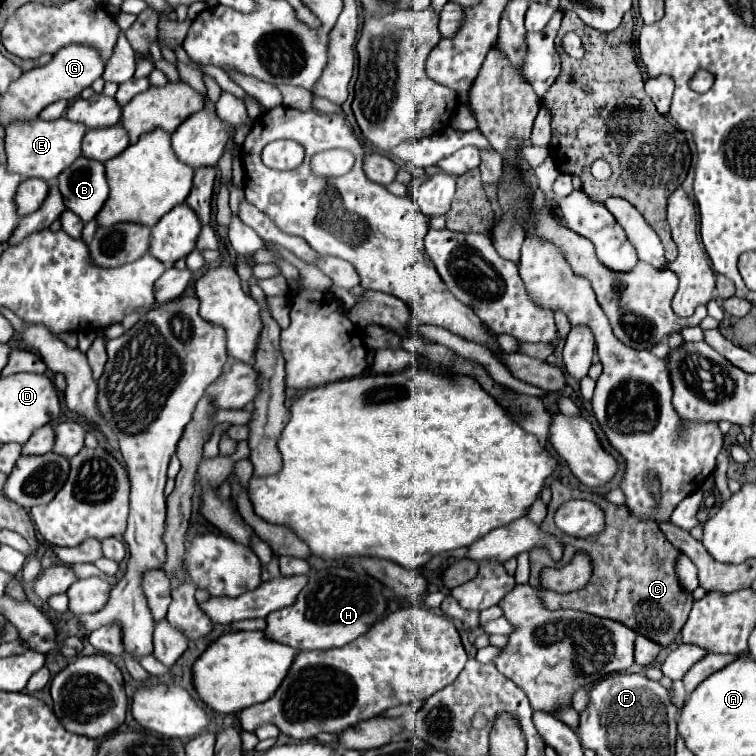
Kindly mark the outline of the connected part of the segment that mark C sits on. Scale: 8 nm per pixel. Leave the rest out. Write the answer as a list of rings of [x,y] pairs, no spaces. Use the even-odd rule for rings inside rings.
[[[552,481],[552,501],[548,505],[548,515],[542,521],[542,531],[552,533],[554,537],[562,537],[566,543],[568,557],[574,557],[574,553],[584,551],[590,557],[592,563],[592,577],[586,583],[586,587],[570,593],[556,593],[542,589],[540,573],[544,567],[552,567],[552,561],[548,555],[544,555],[544,549],[534,549],[530,553],[530,585],[540,589],[540,599],[544,601],[546,609],[576,609],[584,611],[596,617],[618,621],[630,629],[634,629],[638,635],[644,635],[658,643],[660,647],[670,647],[678,637],[680,631],[688,619],[688,613],[692,609],[692,593],[684,591],[678,581],[676,561],[680,551],[672,547],[672,543],[664,537],[664,533],[658,529],[658,525],[652,519],[638,519],[626,505],[614,505],[608,499],[590,491],[578,491],[568,489],[560,481]],[[572,499],[588,500],[604,511],[606,527],[602,533],[576,539],[566,535],[554,525],[554,513],[556,509]]]

